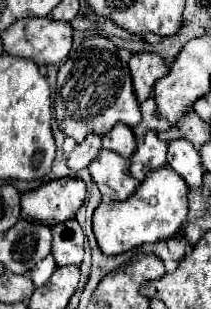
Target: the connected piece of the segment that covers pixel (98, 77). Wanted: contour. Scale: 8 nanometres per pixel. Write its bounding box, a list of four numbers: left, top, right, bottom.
[55,36,141,158]

